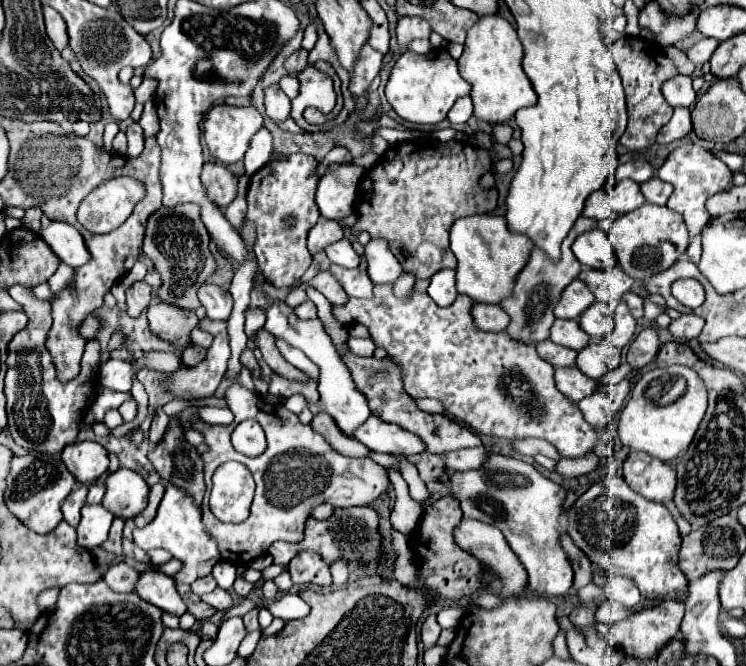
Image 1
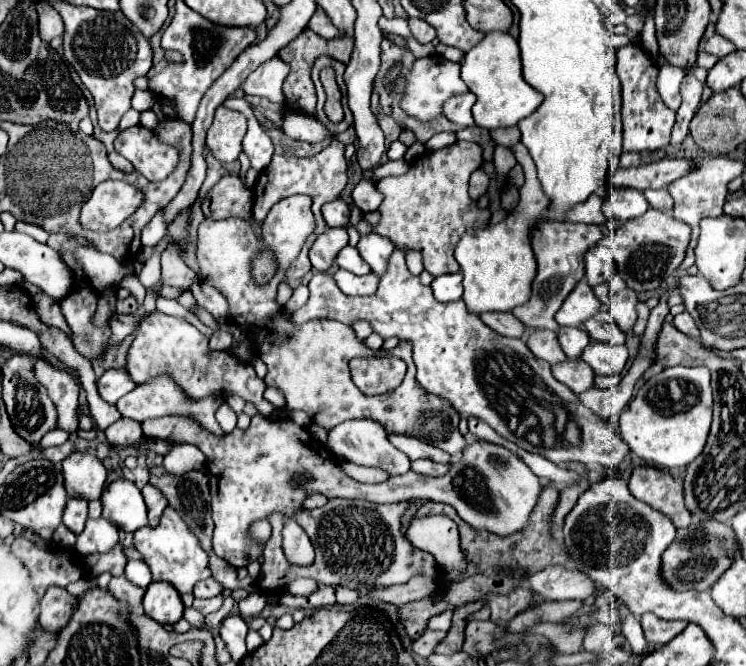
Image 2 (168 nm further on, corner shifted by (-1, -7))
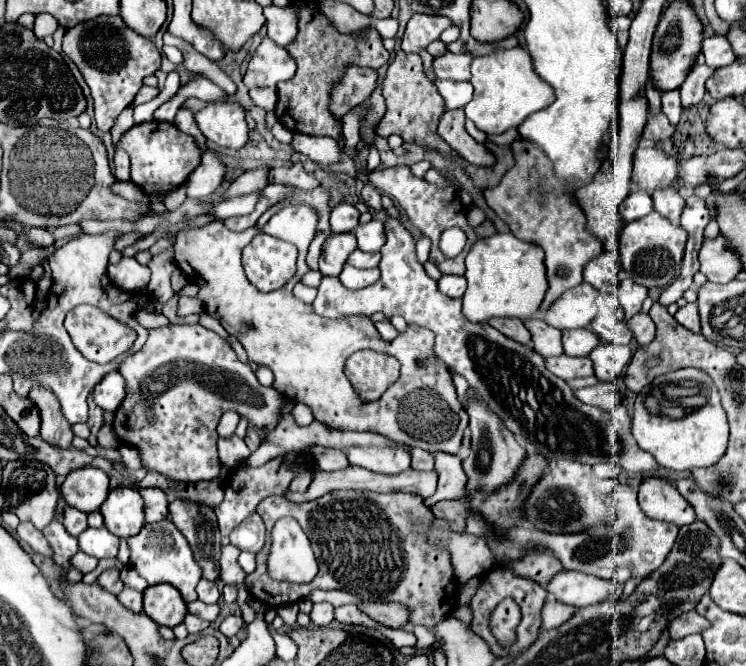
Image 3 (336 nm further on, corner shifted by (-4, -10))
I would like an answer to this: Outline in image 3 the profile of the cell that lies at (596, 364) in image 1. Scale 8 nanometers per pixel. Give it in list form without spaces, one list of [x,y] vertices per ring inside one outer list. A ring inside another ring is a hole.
[[[600,343],[590,353],[590,359],[594,363],[594,371],[600,381],[616,381],[618,377],[622,377],[624,369],[628,367],[632,359],[632,351],[628,345]]]

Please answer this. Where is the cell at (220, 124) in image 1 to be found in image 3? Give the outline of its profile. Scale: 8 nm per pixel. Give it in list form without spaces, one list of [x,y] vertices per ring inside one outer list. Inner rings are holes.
[[[208,103],[200,113],[196,113],[196,123],[204,137],[220,147],[242,149],[248,141],[244,107],[238,103]]]

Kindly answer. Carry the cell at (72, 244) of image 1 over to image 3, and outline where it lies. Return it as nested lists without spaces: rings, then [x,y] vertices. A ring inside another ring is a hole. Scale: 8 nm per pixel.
[[[122,257],[120,263],[108,265],[108,277],[122,291],[138,293],[140,289],[144,289],[148,285],[148,281],[150,281],[150,269],[144,267],[144,265],[140,265],[134,257]]]

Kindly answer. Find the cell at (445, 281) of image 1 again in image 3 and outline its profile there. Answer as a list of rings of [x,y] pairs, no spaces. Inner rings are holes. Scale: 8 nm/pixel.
[[[442,275],[438,281],[438,289],[448,297],[462,297],[466,291],[466,277]]]

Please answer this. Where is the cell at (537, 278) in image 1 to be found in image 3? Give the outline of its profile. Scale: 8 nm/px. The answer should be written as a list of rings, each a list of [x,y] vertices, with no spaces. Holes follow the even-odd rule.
[[[526,139],[512,143],[514,167],[506,171],[496,187],[484,191],[488,207],[510,227],[510,231],[534,245],[540,245],[546,253],[546,273],[548,273],[548,293],[540,305],[540,313],[546,313],[550,305],[568,289],[582,283],[584,265],[604,251],[604,245],[588,231],[584,211],[574,205],[570,197],[570,187],[560,183],[552,173],[552,163],[542,153],[542,149]]]

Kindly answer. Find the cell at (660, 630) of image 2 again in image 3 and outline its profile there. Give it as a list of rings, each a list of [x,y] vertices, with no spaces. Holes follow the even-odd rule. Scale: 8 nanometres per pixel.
[[[690,611],[690,613],[684,613],[684,615],[676,617],[676,619],[672,619],[672,623],[668,623],[668,635],[670,635],[670,641],[674,641],[674,639],[686,637],[690,633],[700,633],[708,625],[710,623],[702,615]]]

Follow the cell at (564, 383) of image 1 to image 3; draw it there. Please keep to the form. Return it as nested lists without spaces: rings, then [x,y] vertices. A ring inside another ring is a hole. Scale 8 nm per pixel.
[[[568,355],[550,357],[550,359],[546,359],[546,367],[548,367],[548,371],[552,371],[554,375],[558,375],[564,381],[594,375],[592,361],[588,357],[568,357]]]

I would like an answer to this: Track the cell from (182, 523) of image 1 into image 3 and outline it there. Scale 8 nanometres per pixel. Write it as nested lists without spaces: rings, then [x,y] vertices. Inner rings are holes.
[[[164,519],[158,523],[146,523],[138,535],[128,539],[128,545],[132,551],[130,567],[136,569],[148,581],[148,585],[170,583],[180,591],[180,595],[184,597],[186,603],[198,599],[196,585],[202,579],[200,565],[196,563],[186,537],[176,529],[176,525],[170,519]]]

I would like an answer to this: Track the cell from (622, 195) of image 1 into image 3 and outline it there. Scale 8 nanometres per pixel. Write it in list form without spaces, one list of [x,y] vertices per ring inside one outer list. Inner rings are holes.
[[[632,191],[632,195],[628,195],[628,199],[624,199],[624,203],[620,205],[620,215],[630,223],[634,219],[640,219],[644,215],[648,215],[652,211],[652,199],[648,191]]]

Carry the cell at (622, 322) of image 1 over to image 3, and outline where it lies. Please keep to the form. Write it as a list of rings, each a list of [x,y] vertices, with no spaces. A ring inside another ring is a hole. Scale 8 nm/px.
[[[624,279],[620,281],[618,287],[618,299],[620,305],[624,309],[624,319],[630,321],[636,313],[640,313],[642,309],[642,301],[648,297],[648,289],[642,285],[636,285],[632,279]]]

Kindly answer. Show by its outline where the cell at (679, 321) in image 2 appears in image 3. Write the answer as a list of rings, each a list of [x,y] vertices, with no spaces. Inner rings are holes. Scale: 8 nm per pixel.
[[[688,303],[686,307],[680,307],[674,317],[688,331],[700,333],[700,319],[698,319],[698,307],[696,307],[696,303]]]

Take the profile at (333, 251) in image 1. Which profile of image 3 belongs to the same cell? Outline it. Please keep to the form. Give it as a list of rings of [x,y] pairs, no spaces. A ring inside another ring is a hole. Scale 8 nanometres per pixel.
[[[356,249],[350,257],[348,263],[356,269],[374,269],[380,263],[380,253],[364,253],[360,249]]]

